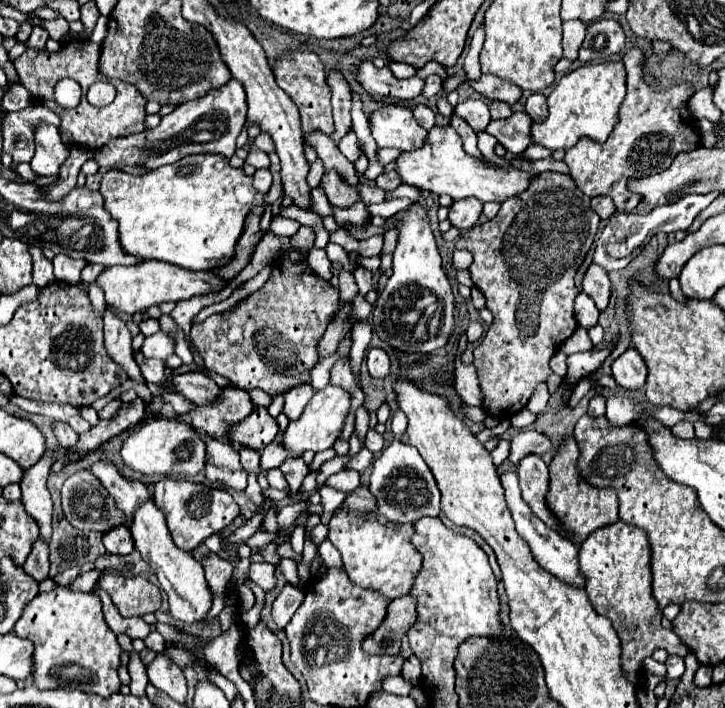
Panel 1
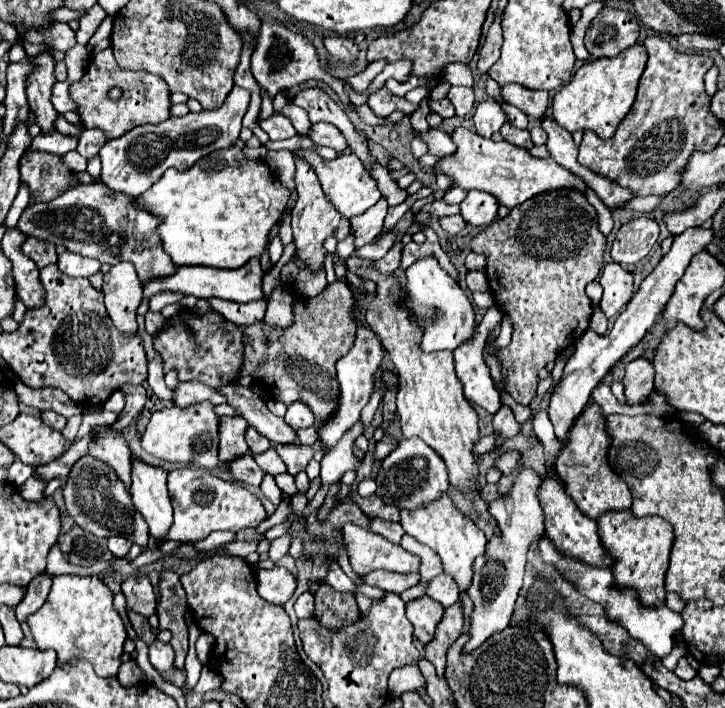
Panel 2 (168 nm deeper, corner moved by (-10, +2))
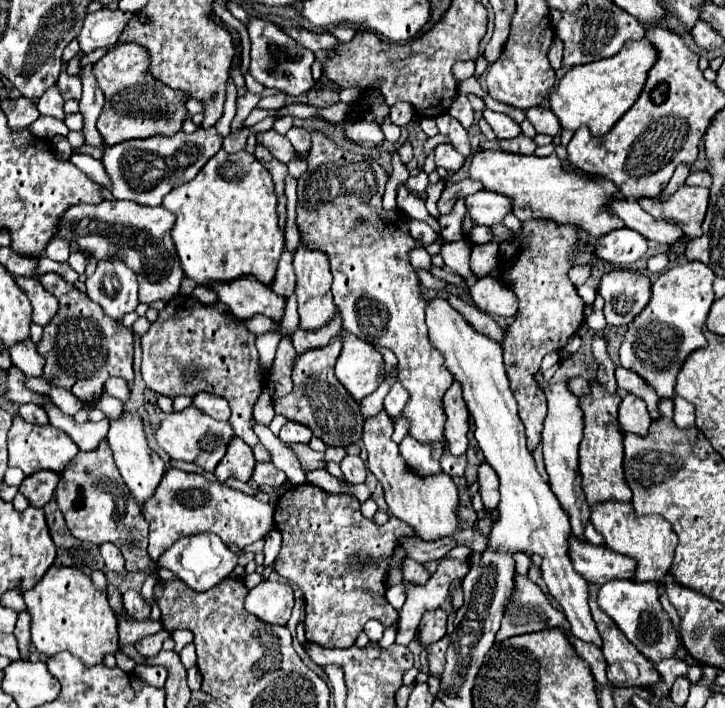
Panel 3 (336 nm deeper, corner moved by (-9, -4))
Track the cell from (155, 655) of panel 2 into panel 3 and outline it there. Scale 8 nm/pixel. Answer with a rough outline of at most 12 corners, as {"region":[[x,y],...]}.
{"region":[[167,632],[141,638],[135,650],[141,656],[155,656],[169,638]]}

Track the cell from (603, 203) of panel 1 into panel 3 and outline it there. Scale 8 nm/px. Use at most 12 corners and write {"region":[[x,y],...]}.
{"region":[[677,166],[671,184],[661,194],[667,200],[677,188],[685,184],[691,166]]}

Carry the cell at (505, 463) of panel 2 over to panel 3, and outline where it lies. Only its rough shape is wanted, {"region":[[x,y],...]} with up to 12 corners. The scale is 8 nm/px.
{"region":[[487,462],[479,466],[479,494],[493,510],[499,502],[499,478]]}

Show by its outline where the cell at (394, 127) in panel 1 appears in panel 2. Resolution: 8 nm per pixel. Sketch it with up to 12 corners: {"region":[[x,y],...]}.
{"region":[[438,128],[414,132],[438,158],[456,150],[450,136]]}

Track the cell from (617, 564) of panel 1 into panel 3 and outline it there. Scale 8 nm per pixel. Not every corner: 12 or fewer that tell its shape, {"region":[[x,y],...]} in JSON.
{"region":[[599,502],[589,522],[637,560],[635,582],[663,580],[677,536],[631,502]]}

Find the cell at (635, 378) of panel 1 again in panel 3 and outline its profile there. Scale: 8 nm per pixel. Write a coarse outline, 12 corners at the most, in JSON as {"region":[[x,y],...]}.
{"region":[[623,394],[619,424],[623,432],[647,434],[651,418],[645,402]]}

